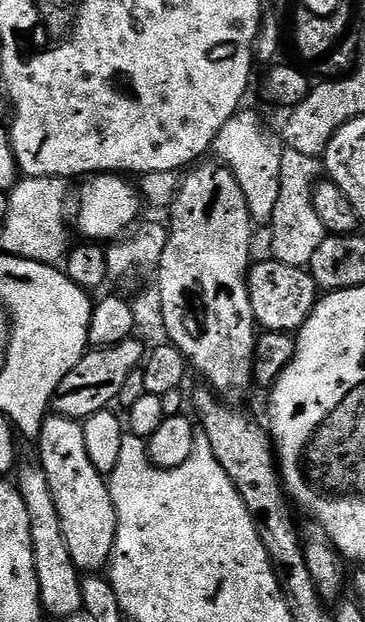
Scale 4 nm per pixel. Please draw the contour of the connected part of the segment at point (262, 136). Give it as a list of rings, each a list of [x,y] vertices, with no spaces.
[[[240,109],[224,123],[214,138],[211,152],[236,177],[255,226],[268,227],[276,209],[276,200],[280,197],[280,157],[284,145],[277,134],[275,136],[264,129],[258,114],[246,110]]]

